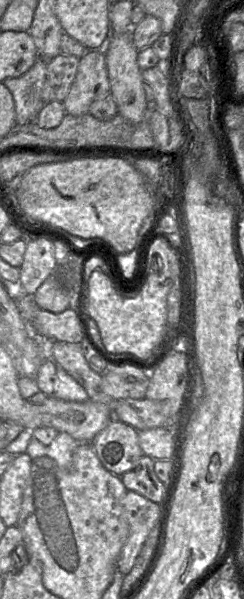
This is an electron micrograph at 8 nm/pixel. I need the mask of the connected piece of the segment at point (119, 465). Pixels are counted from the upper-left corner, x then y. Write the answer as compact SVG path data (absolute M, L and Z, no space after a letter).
M116 418L90 443L104 468L117 476L132 470L143 455L138 431Z

